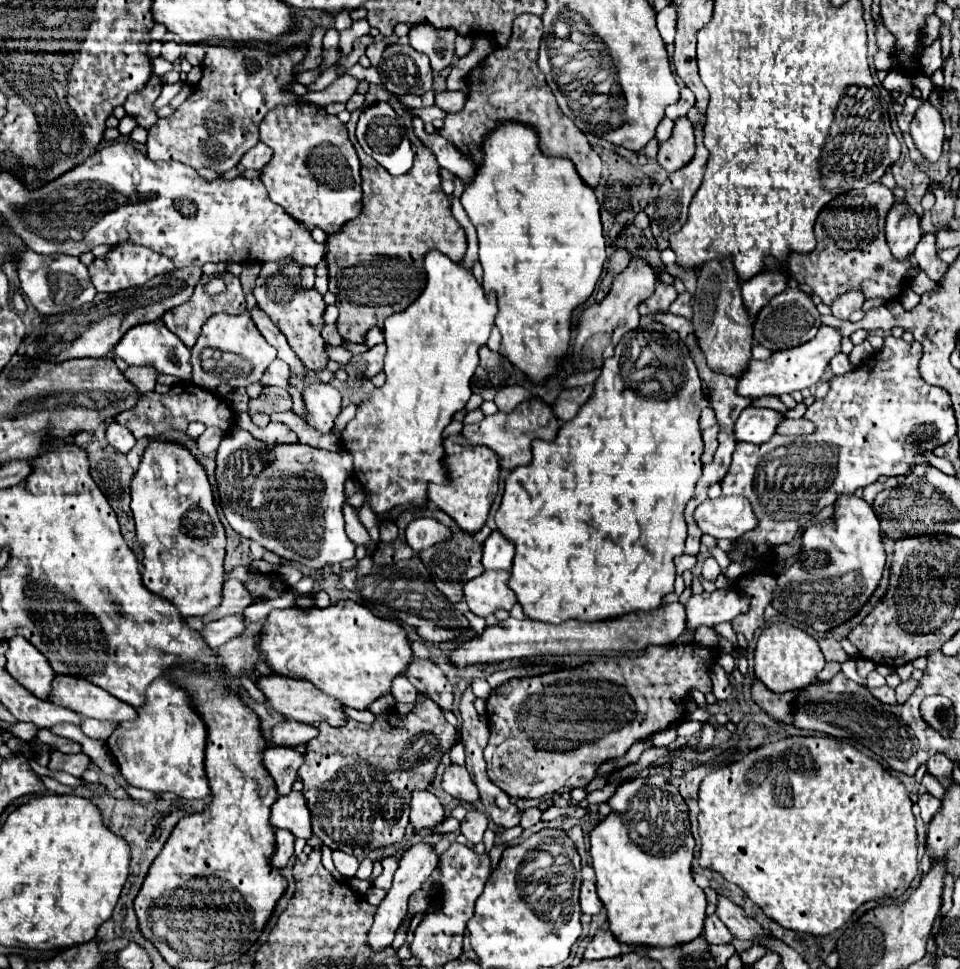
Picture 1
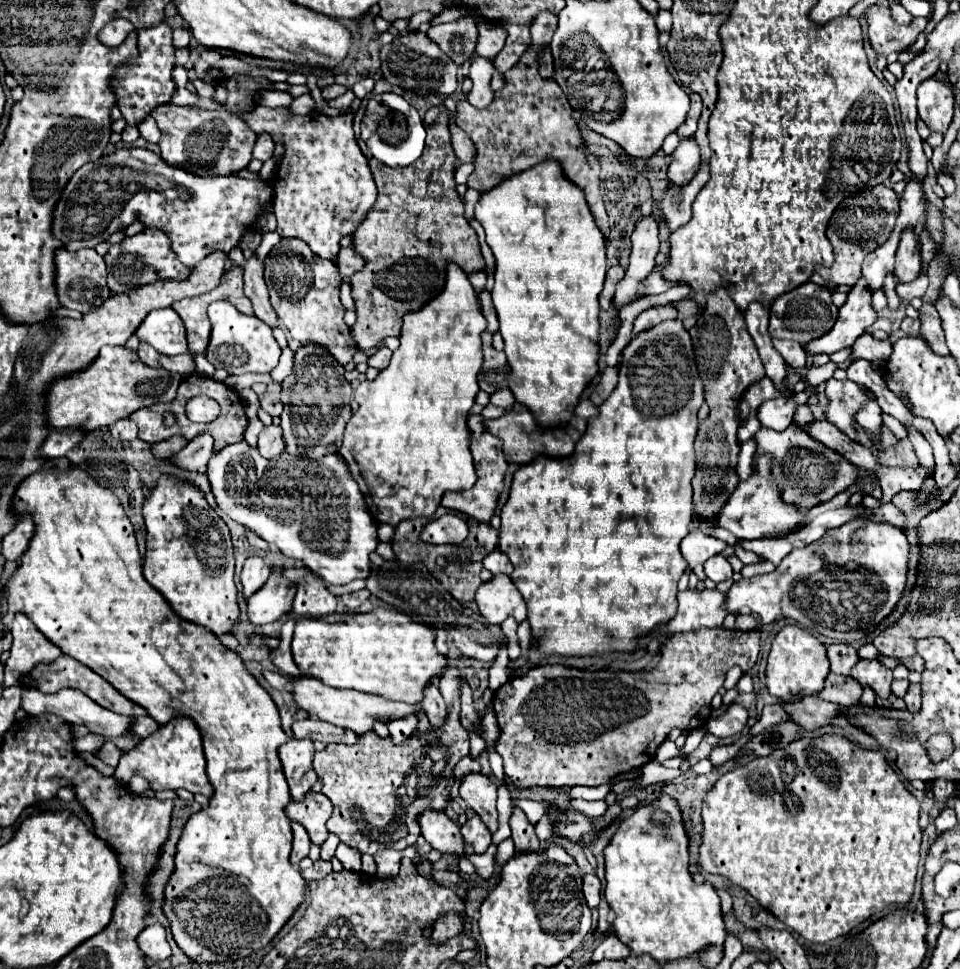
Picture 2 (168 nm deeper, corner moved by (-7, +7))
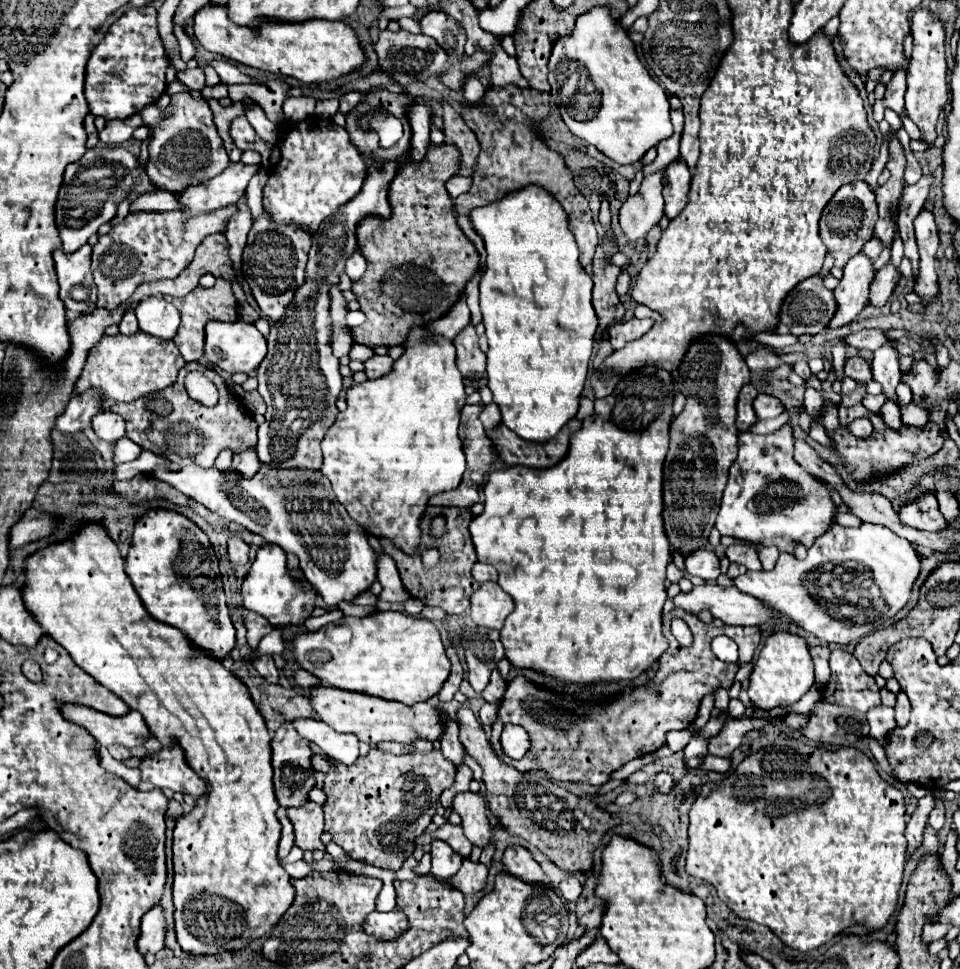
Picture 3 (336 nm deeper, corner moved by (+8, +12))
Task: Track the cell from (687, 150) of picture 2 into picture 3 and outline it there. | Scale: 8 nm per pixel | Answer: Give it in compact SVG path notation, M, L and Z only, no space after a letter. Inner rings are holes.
M680 160L674 162L668 168L668 176L666 176L666 186L664 186L664 200L666 200L666 208L664 208L664 216L668 220L674 220L684 206L688 204L688 190L690 190L690 172L688 166L682 164Z

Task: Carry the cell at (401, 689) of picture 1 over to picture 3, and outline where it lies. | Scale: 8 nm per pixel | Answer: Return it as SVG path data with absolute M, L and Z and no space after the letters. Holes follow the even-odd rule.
M446 718L446 730L444 730L444 736L440 740L440 746L442 746L442 754L454 764L454 766L460 766L464 764L464 746L462 742L458 740L458 724L454 724L452 718Z

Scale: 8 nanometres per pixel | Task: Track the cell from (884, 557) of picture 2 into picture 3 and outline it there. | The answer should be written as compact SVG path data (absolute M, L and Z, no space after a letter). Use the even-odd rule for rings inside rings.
M834 524L814 542L804 560L780 554L774 570L748 570L734 578L734 586L788 616L820 640L846 646L876 632L886 620L892 620L910 602L910 592L918 576L920 558L914 546L892 530L876 524L862 524L858 528ZM820 576L830 576L830 582L816 586Z

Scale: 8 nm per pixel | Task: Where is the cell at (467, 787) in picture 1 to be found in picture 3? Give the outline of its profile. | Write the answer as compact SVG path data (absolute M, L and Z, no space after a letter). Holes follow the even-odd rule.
M462 792L454 798L452 808L462 818L464 836L478 848L486 848L490 844L490 822L488 822L488 810L486 802L480 794Z

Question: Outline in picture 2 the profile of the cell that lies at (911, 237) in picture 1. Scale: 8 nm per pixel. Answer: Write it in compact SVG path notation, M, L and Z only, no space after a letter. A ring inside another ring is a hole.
M905 229L901 233L897 261L895 261L895 275L901 283L913 281L921 271L921 243L919 235L913 229Z

